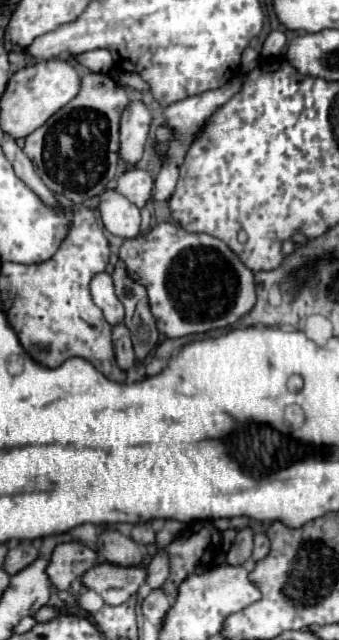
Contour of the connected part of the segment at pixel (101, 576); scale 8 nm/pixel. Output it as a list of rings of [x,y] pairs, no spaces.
[[[103,561],[85,573],[81,577],[81,583],[87,589],[97,591],[105,603],[121,605],[131,595],[137,593],[137,589],[145,583],[145,579],[147,579],[147,567],[143,565],[121,567]]]

